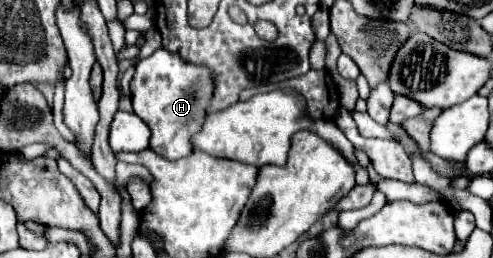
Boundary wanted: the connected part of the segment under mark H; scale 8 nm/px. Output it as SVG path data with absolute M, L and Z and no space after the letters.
M160 48L136 66L132 90L132 106L152 130L150 148L168 160L178 160L192 154L192 136L200 132L206 110L214 94L216 74L200 64L188 64L180 56Z

